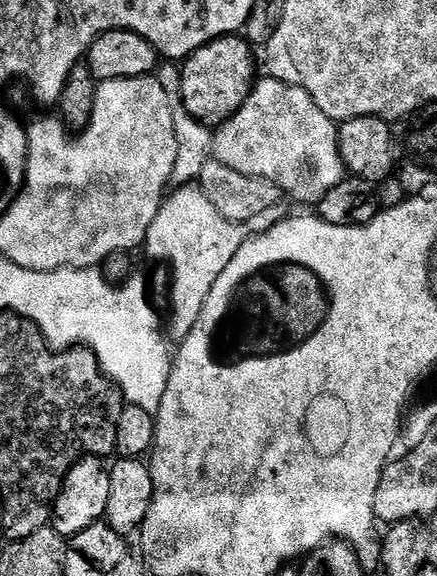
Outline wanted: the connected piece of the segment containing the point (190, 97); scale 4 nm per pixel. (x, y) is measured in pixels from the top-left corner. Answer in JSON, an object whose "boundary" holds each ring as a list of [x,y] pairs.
{"boundary":[[[241,35],[220,37],[185,58],[181,70],[181,101],[198,126],[216,127],[231,119],[243,107],[255,84],[254,46]]]}

